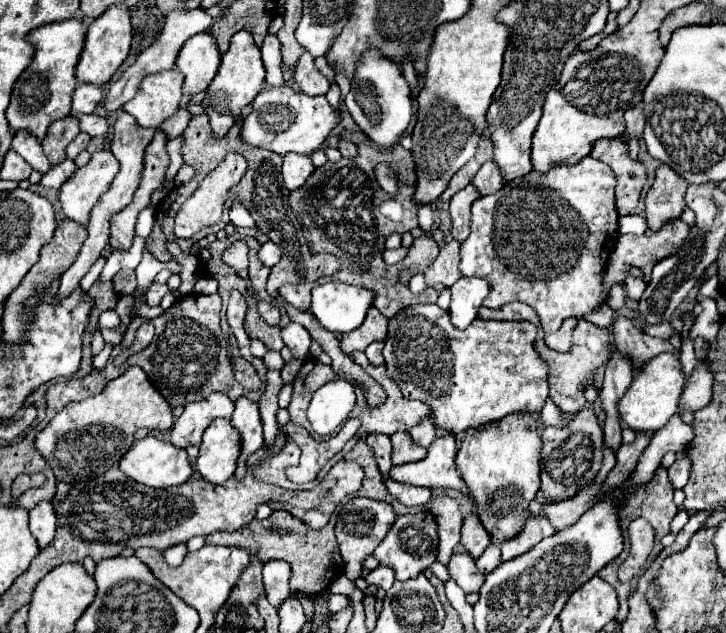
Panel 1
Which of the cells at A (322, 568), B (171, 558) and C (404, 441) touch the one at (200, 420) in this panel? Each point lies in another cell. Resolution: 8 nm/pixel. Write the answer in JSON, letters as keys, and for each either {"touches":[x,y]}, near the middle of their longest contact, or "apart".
{"A":"apart","B":"apart","C":"apart"}

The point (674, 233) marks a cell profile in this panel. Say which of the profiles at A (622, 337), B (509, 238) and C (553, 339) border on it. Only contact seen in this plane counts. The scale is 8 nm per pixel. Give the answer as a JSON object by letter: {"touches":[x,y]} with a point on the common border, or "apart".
{"A":"apart","B":{"touches":[607,264]},"C":"apart"}

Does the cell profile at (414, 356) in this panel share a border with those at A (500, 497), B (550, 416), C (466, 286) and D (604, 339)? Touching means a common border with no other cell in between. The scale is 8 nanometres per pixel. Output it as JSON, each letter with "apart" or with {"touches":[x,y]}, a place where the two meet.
{"A":{"touches":[496,420]},"B":{"touches":[543,404]},"C":{"touches":[454,324]},"D":{"touches":[543,362]}}

